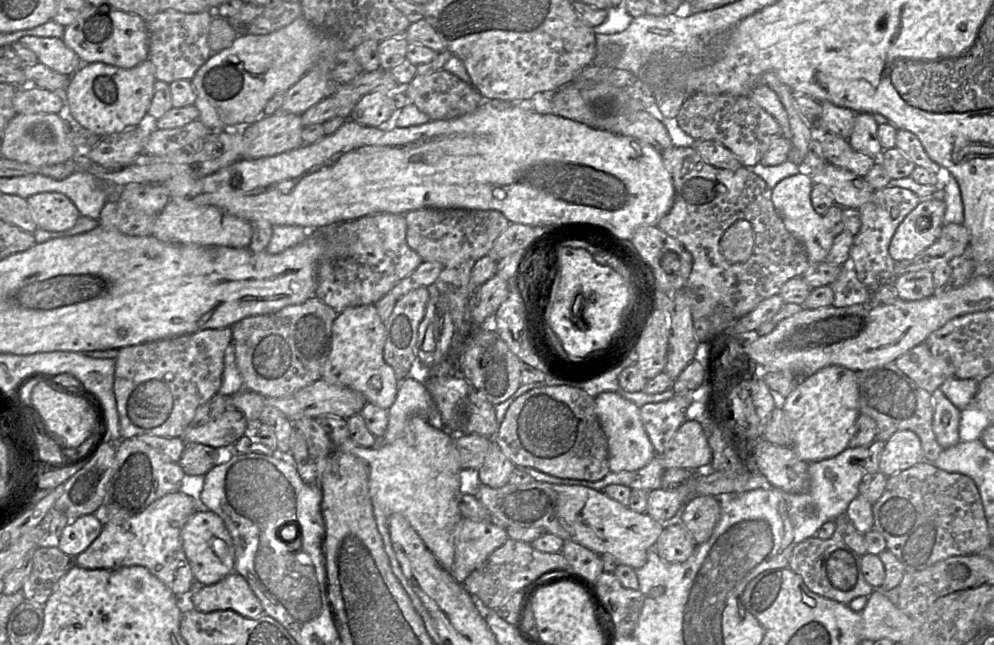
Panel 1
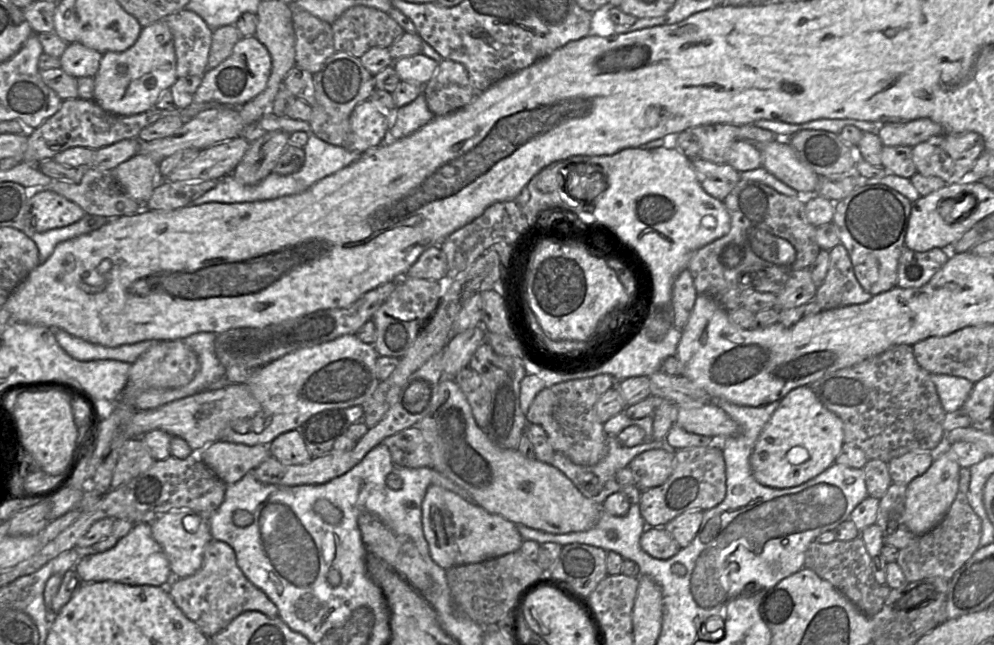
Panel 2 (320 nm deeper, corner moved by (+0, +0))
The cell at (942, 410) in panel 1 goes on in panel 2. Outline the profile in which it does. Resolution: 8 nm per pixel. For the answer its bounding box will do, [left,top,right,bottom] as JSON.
[904,443,960,535]

